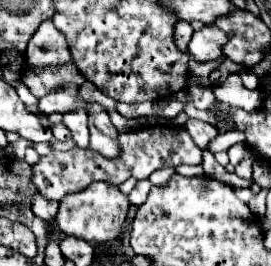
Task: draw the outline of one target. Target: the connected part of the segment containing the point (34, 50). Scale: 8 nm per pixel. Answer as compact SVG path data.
M42 21L34 37L28 41L26 63L30 67L46 67L46 65L62 65L70 59L72 57L64 35L54 27L52 21Z

